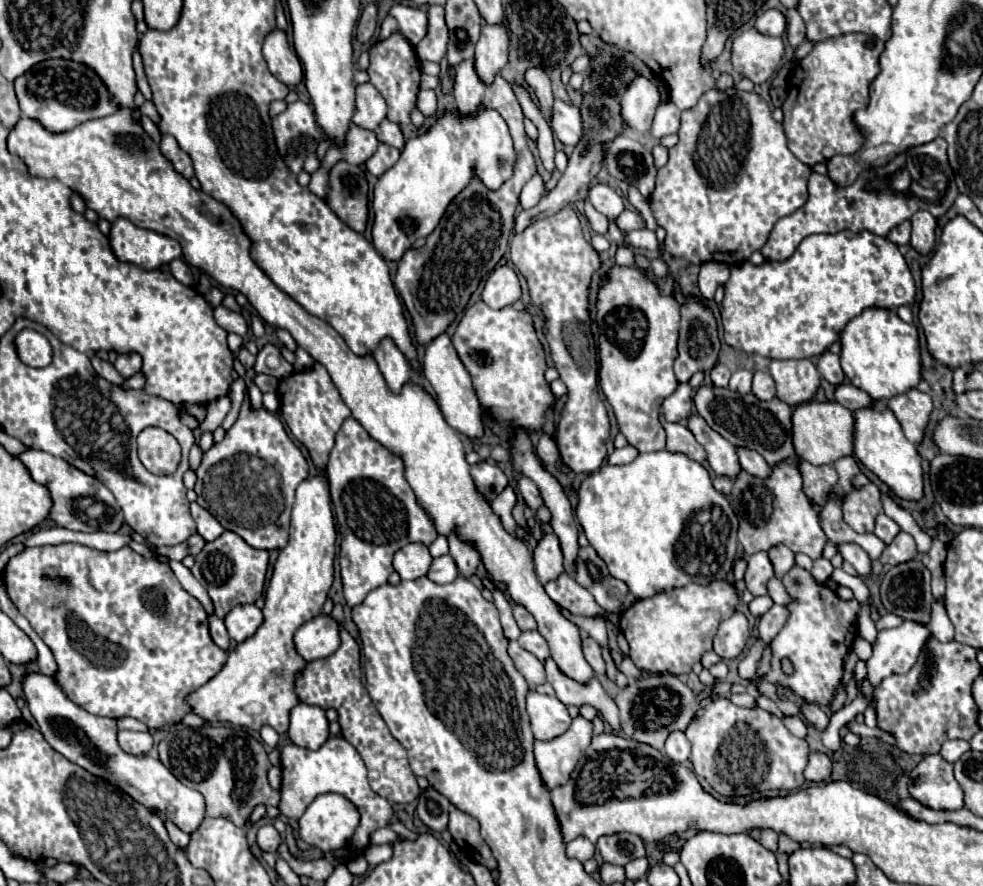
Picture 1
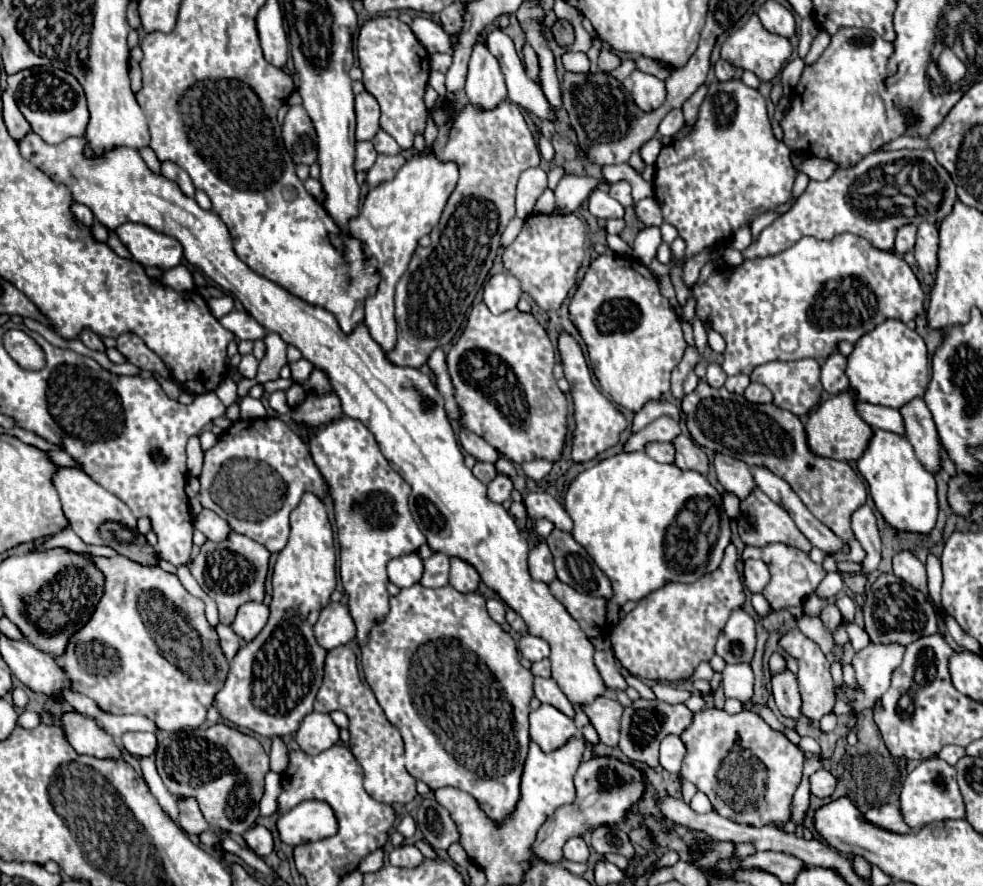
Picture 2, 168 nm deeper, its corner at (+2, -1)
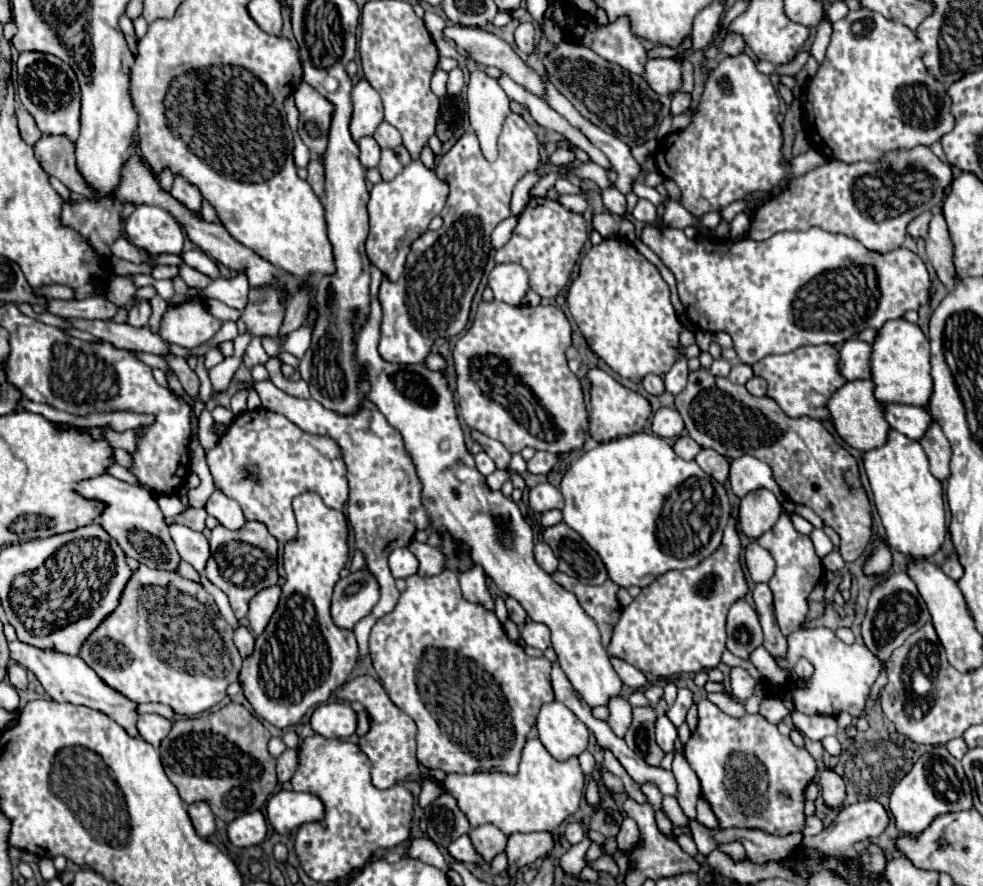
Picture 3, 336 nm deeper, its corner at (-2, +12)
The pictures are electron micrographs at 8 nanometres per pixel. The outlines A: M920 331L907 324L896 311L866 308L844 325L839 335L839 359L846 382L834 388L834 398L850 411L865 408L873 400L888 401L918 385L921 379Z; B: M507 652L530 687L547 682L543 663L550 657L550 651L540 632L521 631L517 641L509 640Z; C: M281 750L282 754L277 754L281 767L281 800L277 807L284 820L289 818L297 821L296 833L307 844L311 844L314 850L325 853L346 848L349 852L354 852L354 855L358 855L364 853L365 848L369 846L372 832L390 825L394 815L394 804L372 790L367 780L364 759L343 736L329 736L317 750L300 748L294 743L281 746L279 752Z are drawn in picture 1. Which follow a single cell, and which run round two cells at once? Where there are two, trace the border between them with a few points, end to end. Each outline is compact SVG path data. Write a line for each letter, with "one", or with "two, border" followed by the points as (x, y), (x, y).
A: two, border (846, 382), (848, 381), (859, 387), (873, 399)
B: two, border (517, 640), (521, 647), (532, 653), (542, 663)
C: two, border (297, 821), (320, 793), (341, 793), (359, 812), (359, 824), (346, 848)

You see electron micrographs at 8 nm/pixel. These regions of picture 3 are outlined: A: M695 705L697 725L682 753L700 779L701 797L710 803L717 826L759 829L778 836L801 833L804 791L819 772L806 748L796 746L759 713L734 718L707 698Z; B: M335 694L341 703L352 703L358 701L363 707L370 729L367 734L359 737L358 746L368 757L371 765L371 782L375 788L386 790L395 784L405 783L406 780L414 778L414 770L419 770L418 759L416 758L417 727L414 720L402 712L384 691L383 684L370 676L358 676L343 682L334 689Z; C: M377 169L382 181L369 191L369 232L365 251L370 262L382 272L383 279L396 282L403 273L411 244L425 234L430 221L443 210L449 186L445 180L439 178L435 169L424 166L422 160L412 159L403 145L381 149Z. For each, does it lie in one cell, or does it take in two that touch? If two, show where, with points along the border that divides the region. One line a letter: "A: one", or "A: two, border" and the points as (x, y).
A: one
B: one
C: two, border (413, 159), (391, 179), (382, 180)

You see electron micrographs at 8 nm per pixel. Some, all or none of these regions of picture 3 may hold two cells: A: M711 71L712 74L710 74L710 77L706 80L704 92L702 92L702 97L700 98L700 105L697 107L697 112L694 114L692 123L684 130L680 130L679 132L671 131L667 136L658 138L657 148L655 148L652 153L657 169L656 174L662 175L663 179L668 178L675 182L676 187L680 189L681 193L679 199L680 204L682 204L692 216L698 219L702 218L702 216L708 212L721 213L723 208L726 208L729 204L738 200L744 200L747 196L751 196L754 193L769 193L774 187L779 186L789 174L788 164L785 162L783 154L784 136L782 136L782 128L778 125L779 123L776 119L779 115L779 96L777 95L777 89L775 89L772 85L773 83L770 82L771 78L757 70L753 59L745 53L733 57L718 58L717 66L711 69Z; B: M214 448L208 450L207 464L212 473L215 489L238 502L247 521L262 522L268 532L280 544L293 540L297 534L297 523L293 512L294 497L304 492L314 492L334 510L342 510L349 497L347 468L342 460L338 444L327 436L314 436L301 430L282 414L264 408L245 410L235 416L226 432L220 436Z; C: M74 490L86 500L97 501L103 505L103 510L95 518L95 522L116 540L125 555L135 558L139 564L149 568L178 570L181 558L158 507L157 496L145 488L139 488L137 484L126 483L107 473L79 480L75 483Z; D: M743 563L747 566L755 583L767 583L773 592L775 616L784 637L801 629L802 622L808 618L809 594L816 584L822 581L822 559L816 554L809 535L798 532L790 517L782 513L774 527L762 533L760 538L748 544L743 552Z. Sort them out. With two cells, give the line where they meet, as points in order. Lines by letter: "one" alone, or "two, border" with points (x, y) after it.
A: one
B: one
C: one
D: two, border (755, 540), (774, 560), (774, 571), (767, 583)

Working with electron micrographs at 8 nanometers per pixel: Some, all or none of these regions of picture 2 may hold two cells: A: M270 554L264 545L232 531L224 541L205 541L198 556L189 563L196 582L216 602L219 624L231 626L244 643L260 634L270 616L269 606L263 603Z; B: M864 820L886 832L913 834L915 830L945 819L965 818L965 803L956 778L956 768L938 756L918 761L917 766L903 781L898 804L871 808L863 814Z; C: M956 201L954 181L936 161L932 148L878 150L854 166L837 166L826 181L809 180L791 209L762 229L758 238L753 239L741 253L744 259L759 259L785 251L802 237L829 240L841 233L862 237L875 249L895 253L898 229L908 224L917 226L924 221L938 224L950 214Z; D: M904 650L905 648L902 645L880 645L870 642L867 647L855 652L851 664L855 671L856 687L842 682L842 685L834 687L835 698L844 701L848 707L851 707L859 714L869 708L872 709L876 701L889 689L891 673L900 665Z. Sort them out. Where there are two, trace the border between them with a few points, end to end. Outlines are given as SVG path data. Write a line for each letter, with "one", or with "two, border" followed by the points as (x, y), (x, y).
A: two, border (262, 602), (249, 601), (242, 604), (237, 609), (231, 626)
B: two, border (898, 804), (898, 812), (901, 818), (914, 830)
C: one
D: one

